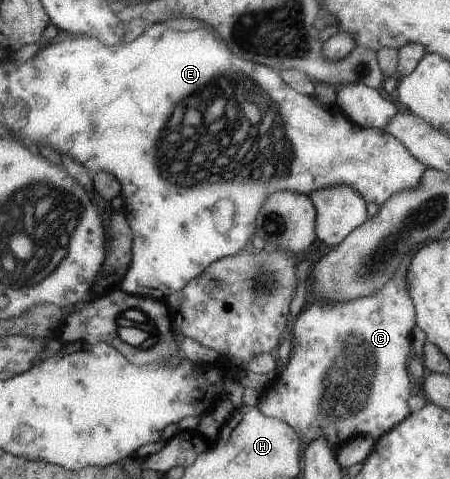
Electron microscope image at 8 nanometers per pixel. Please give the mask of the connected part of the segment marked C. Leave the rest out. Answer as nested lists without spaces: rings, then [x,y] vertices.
[[[429,241],[415,245],[407,257],[402,257],[395,275],[375,293],[351,301],[317,301],[297,315],[291,330],[291,351],[285,351],[283,370],[277,373],[265,391],[259,393],[256,408],[263,415],[281,419],[290,425],[299,434],[303,445],[321,436],[327,439],[327,445],[335,449],[359,437],[359,434],[377,441],[405,419],[405,415],[409,416],[409,407],[405,403],[411,383],[407,375],[407,355],[411,345],[411,329],[416,323],[405,275],[413,254],[427,243]]]

